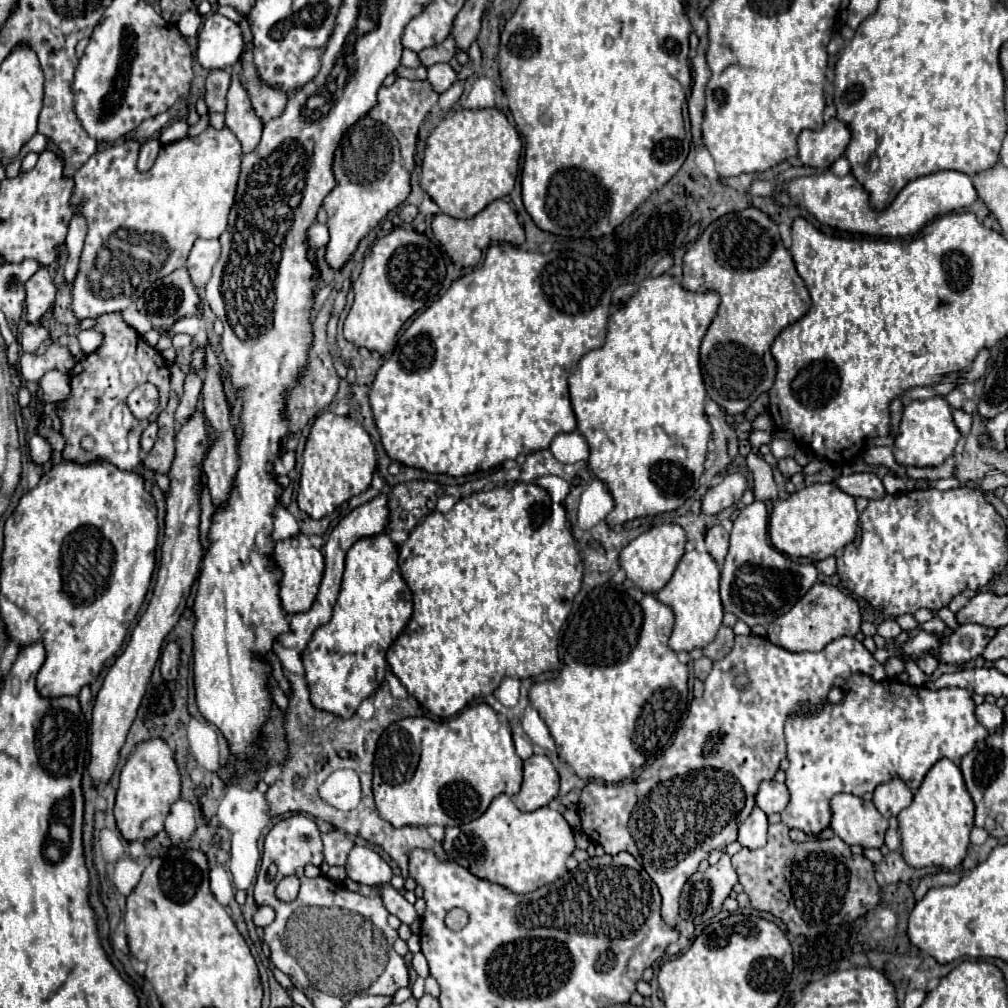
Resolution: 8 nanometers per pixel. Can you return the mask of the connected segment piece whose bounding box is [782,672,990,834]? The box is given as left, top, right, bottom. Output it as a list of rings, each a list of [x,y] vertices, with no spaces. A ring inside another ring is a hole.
[[[856,672],[846,678],[840,704],[826,700],[818,710],[802,706],[786,720],[790,760],[790,768],[786,770],[786,786],[790,790],[790,802],[782,812],[782,822],[788,828],[798,828],[806,834],[818,834],[830,828],[830,800],[840,792],[864,796],[866,792],[874,792],[876,786],[894,778],[900,778],[912,792],[916,792],[928,770],[938,760],[948,758],[956,766],[960,766],[962,758],[990,734],[974,716],[976,702],[972,700],[972,696],[974,692],[966,688],[930,690],[926,686],[910,686],[896,680],[874,682],[868,674]]]

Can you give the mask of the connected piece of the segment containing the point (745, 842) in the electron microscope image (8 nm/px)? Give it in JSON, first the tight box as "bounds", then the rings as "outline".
{"bounds":[738,808,768,848],"outline":[[[754,808],[738,830],[738,842],[746,848],[762,848],[766,846],[766,832],[768,832],[768,818],[760,808]]]}

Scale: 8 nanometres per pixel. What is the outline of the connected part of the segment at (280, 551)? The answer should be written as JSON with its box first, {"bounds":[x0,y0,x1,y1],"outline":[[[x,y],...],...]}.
{"bounds":[274,534,324,614],"outline":[[[298,534],[294,538],[286,538],[286,540],[278,540],[274,546],[274,562],[282,568],[284,576],[280,582],[280,600],[282,600],[282,608],[286,614],[298,614],[298,612],[308,612],[310,606],[316,600],[320,582],[322,582],[322,574],[324,574],[324,556],[320,550],[316,550],[308,536]]]}

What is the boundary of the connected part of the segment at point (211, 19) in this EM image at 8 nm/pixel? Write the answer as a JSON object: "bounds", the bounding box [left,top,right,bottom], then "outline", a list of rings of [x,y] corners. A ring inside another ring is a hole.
{"bounds":[198,14,244,70],"outline":[[[212,14],[206,18],[200,34],[198,34],[198,62],[206,70],[214,68],[228,68],[240,60],[240,54],[244,50],[244,34],[242,28],[222,16]]]}

